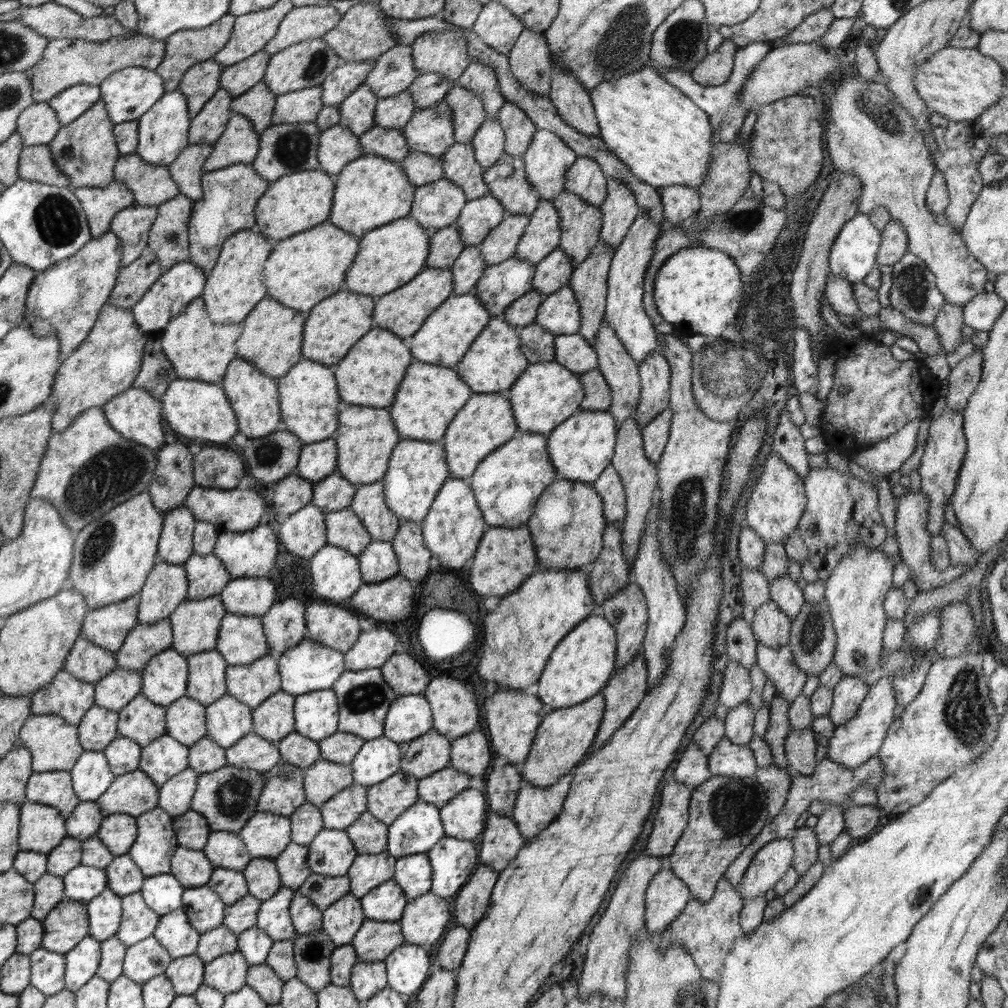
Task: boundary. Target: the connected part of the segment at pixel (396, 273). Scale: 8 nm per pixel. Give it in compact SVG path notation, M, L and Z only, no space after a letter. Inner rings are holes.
M409 216L370 230L359 240L359 249L345 274L343 288L374 298L400 288L424 268L429 238L420 223Z

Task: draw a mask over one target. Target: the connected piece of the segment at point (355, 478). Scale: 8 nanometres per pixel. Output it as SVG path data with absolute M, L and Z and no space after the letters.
M340 404L336 446L337 471L355 486L380 481L388 468L389 458L400 440L393 417L386 408Z

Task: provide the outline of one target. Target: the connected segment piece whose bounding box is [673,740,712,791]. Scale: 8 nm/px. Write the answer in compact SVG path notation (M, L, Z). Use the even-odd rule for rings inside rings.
M692 740L692 743L686 745L678 764L674 767L673 778L693 791L711 776L707 756Z

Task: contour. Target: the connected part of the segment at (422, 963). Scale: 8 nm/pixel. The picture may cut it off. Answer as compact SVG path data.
M404 943L397 946L383 961L388 987L400 994L418 992L429 976L429 949Z

